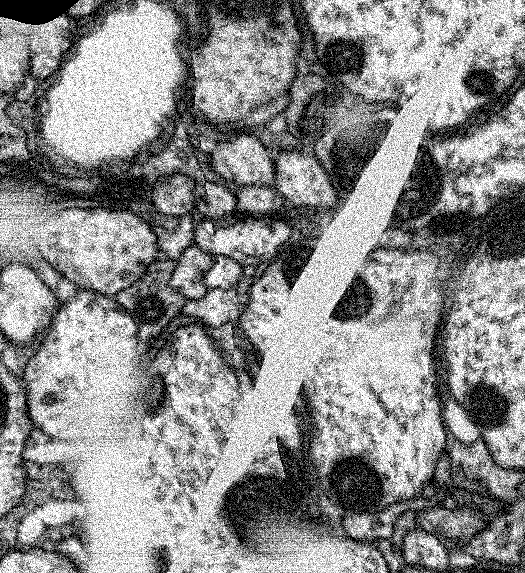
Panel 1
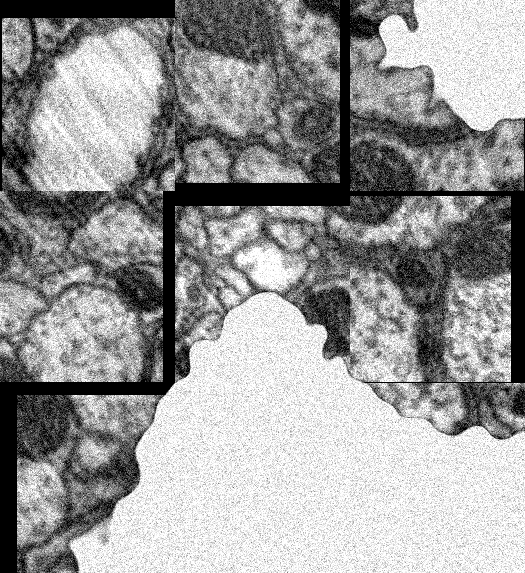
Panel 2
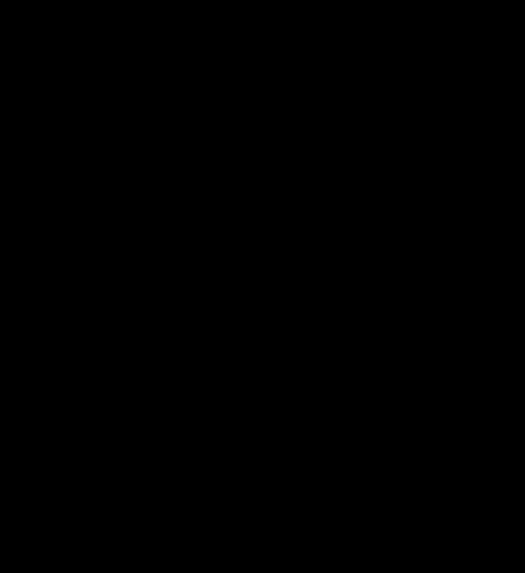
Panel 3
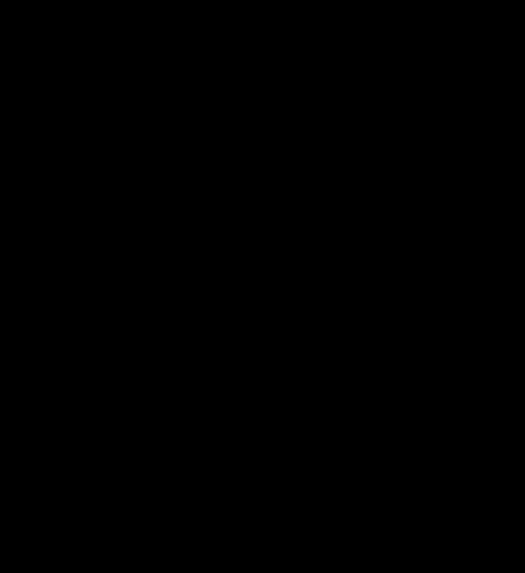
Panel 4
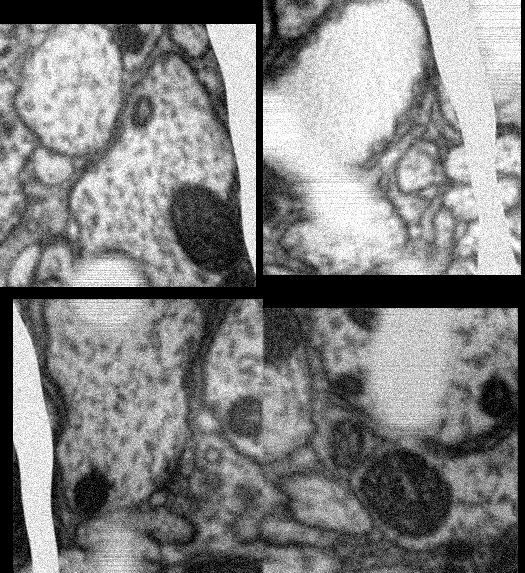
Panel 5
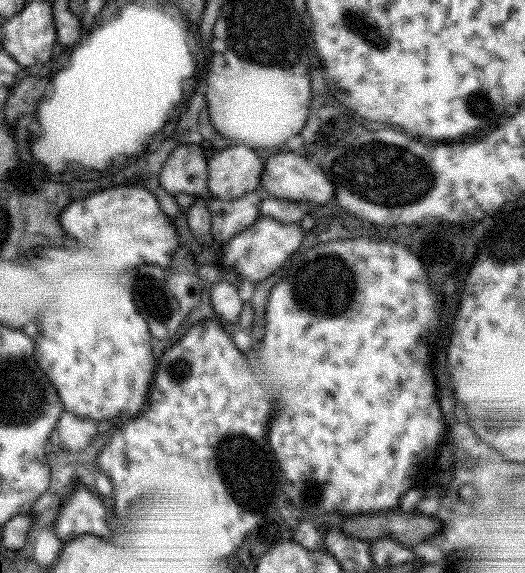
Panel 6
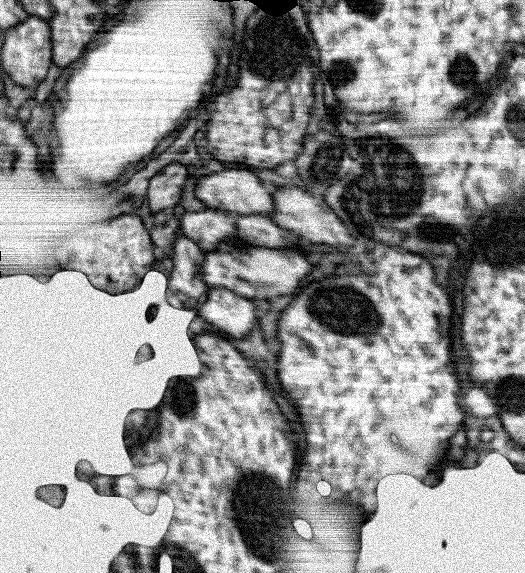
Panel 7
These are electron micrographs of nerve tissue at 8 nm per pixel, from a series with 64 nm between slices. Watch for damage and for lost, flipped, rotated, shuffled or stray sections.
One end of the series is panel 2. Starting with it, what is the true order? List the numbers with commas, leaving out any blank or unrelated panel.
2, 6, 5, 7, 1

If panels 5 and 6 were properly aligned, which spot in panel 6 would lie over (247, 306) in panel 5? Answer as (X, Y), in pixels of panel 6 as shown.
(480, 287)

